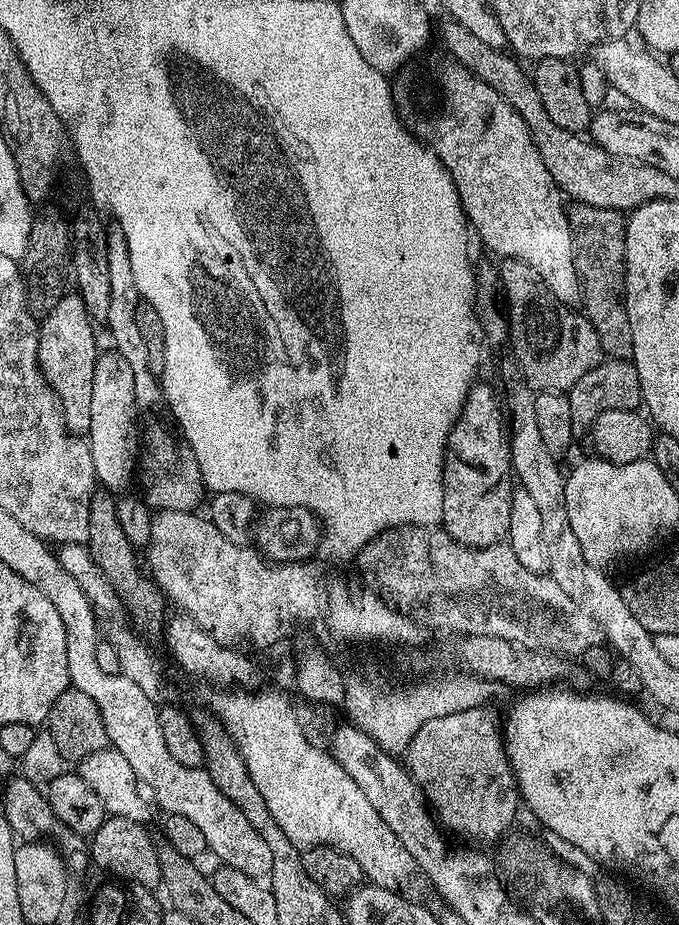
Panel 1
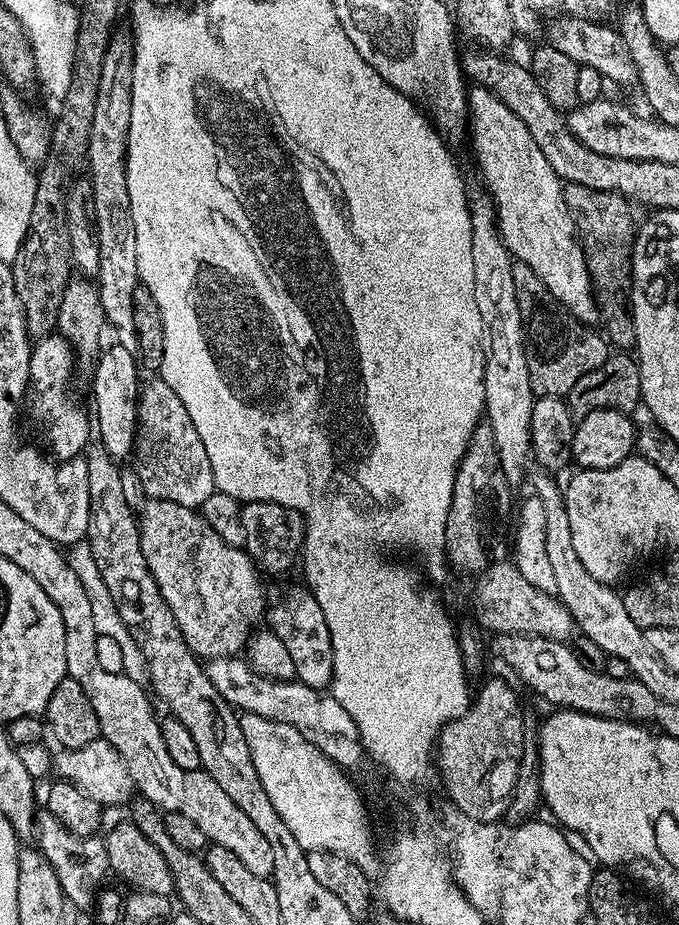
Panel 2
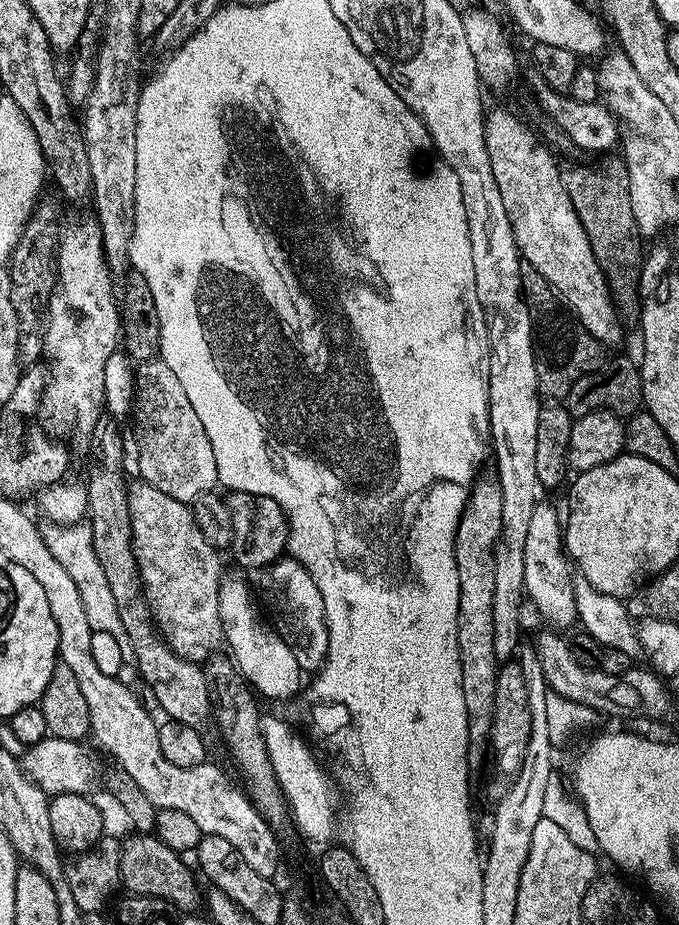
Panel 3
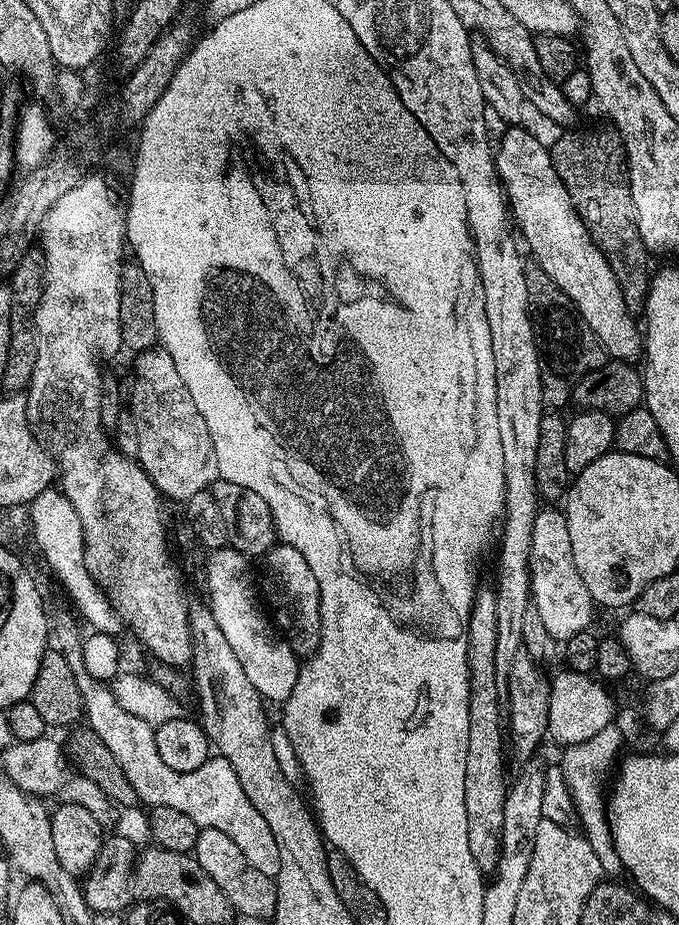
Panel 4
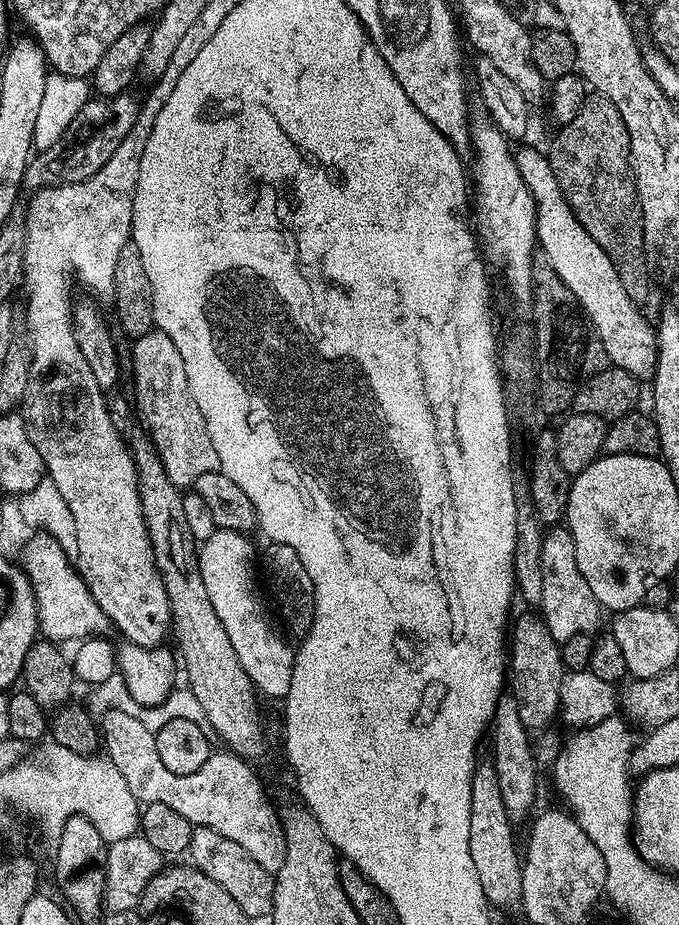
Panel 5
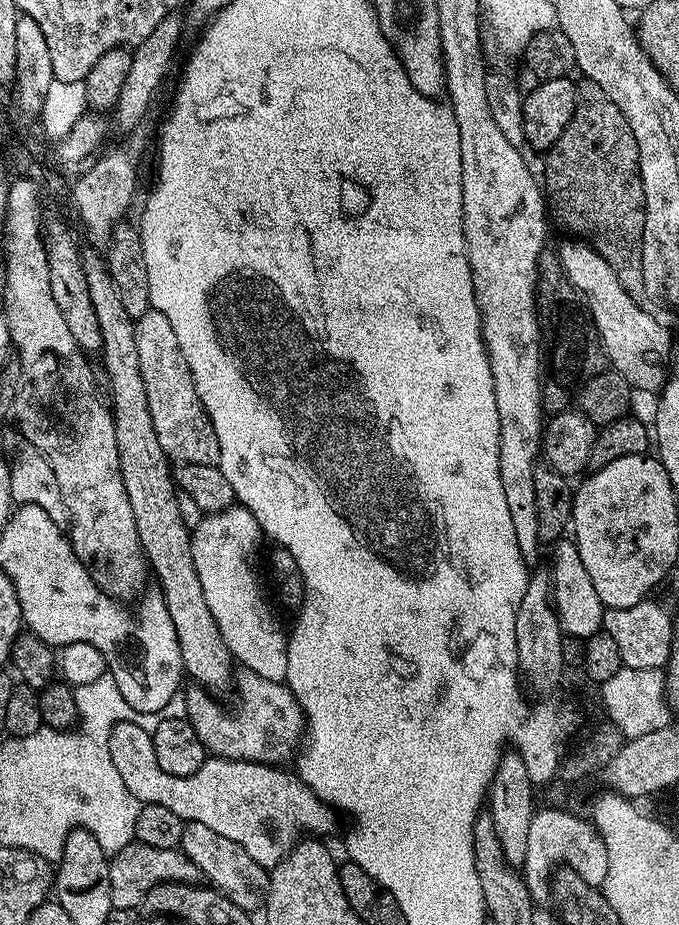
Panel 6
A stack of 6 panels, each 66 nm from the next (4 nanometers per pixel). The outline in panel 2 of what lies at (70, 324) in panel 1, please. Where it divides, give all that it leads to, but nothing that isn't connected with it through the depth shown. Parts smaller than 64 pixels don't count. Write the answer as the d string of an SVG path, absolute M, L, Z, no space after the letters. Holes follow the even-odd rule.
M49 334L35 341L30 354L30 404L36 416L48 416L48 440L52 443L51 455L57 461L73 460L85 451L93 439L94 424L90 412L76 401L72 393L72 367L78 364L74 349L63 336Z

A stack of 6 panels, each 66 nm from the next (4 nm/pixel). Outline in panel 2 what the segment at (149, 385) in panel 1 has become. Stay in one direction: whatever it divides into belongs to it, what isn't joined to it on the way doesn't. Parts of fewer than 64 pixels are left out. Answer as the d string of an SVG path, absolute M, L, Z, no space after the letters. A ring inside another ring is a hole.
M119 34L113 35L108 49L105 52L105 61L102 62L101 81L98 83L97 106L94 107L93 125L89 132L89 148L86 155L86 168L89 168L92 189L94 190L94 214L96 215L96 245L98 246L98 274L95 279L98 281L100 290L100 301L104 310L104 319L107 327L116 331L115 343L126 346L126 350L139 353L138 334L134 328L134 290L140 286L140 275L138 274L138 246L136 245L136 235L134 234L134 222L132 221L132 211L130 210L130 198L128 197L128 187L126 186L126 158L128 157L128 131L130 130L130 102L132 101L132 46L133 41L128 40Z

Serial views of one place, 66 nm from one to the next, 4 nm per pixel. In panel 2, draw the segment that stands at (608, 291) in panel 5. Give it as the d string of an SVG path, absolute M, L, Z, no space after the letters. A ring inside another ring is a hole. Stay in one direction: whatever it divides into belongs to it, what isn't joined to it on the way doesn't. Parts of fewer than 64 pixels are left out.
M473 87L468 93L468 110L476 164L480 167L480 176L484 179L485 186L488 187L485 188L487 195L496 203L496 226L500 229L504 245L515 259L526 262L526 266L530 266L530 270L534 270L534 274L542 278L546 290L550 290L550 294L554 294L554 298L558 298L560 305L574 314L574 318L589 326L595 325L598 313L592 279L588 276L586 258L577 239L576 227L572 224L572 215L564 201L564 184L560 176L554 174L550 162L546 162L546 154L538 150L538 142L530 138L530 130L526 130L522 118L518 118L518 114L514 114L514 110L510 110L510 106L506 106L506 102L499 100L490 89Z

